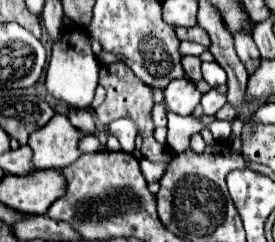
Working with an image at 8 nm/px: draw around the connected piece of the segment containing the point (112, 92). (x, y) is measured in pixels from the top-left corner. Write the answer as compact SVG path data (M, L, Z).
M127 64L101 66L99 84L107 90L105 102L95 110L99 122L109 124L109 122L113 122L113 120L117 120L117 118L131 118L131 120L135 120L137 130L139 130L139 136L143 138L143 146L141 146L143 158L147 158L147 160L151 160L151 162L163 162L165 166L169 166L169 162L173 160L171 150L167 150L167 146L159 144L159 142L153 138L153 120L151 120L153 98L151 98L151 88L145 86L145 84L127 68Z

